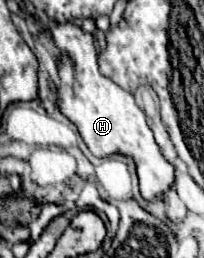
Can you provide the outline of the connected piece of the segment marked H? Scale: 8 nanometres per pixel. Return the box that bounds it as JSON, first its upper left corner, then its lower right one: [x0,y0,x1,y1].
[35,19,175,201]

